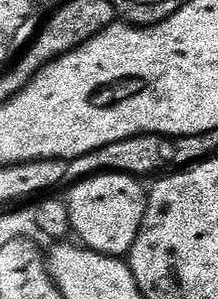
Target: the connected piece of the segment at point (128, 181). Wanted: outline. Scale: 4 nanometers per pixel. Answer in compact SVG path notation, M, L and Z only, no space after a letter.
M111 171L78 180L68 189L70 192L67 195L72 235L78 236L76 239L92 252L118 258L128 257L135 246L135 238L139 238L145 217L147 188L141 184L144 183L136 176Z

